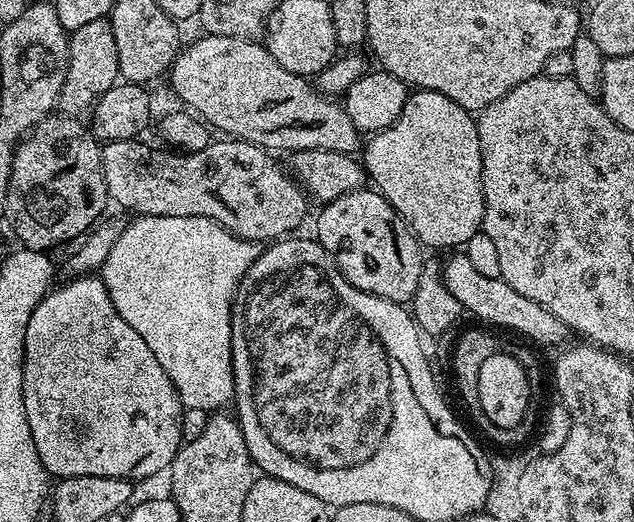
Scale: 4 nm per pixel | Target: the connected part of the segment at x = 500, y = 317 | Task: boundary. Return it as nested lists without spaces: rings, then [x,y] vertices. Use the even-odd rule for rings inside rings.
[[[453,253],[449,260],[444,260],[443,274],[447,289],[455,293],[455,301],[459,301],[462,312],[474,315],[477,320],[485,325],[492,325],[494,328],[506,327],[509,331],[518,331],[529,339],[549,347],[552,343],[566,342],[567,328],[559,317],[555,317],[543,305],[523,297],[523,293],[515,293],[511,285],[507,285],[502,279],[488,279],[483,273],[476,271],[471,265],[471,260],[463,253]],[[489,323],[494,323],[489,324]],[[497,326],[497,327],[496,327]]]

